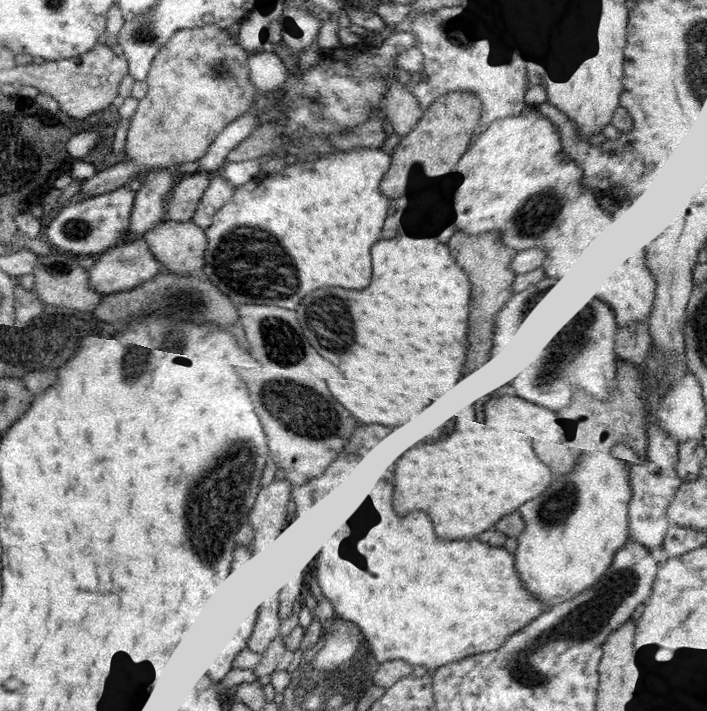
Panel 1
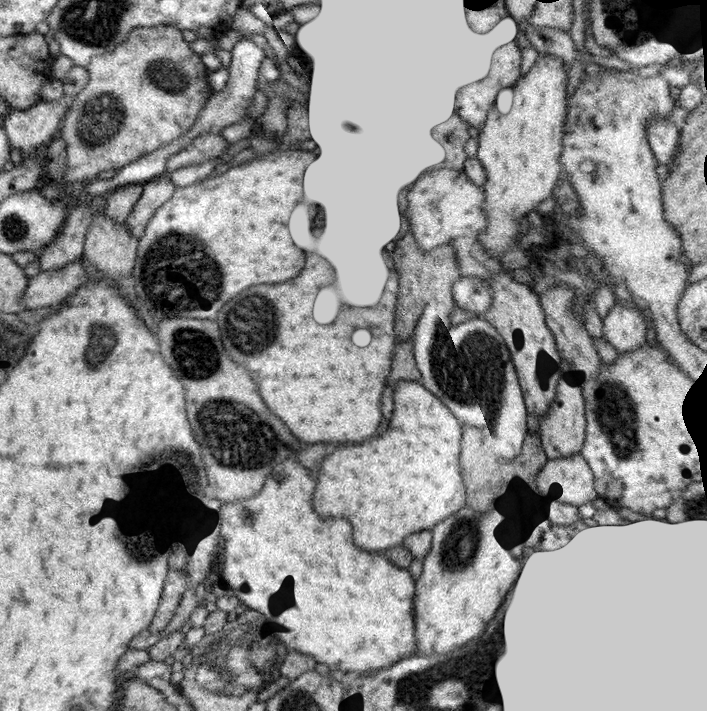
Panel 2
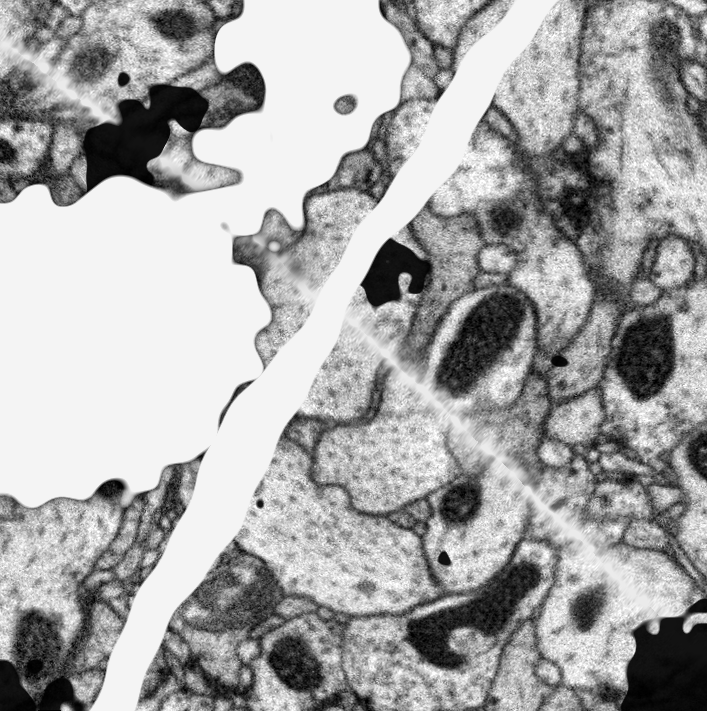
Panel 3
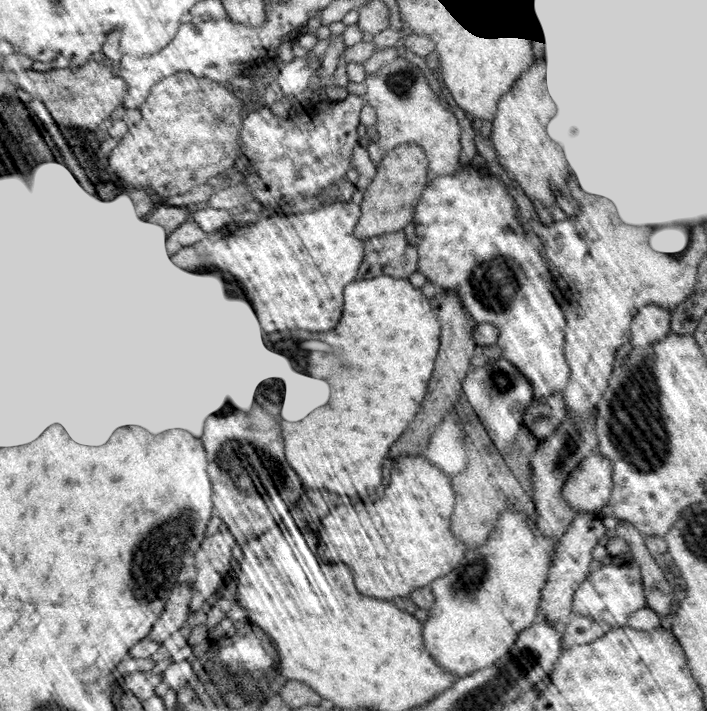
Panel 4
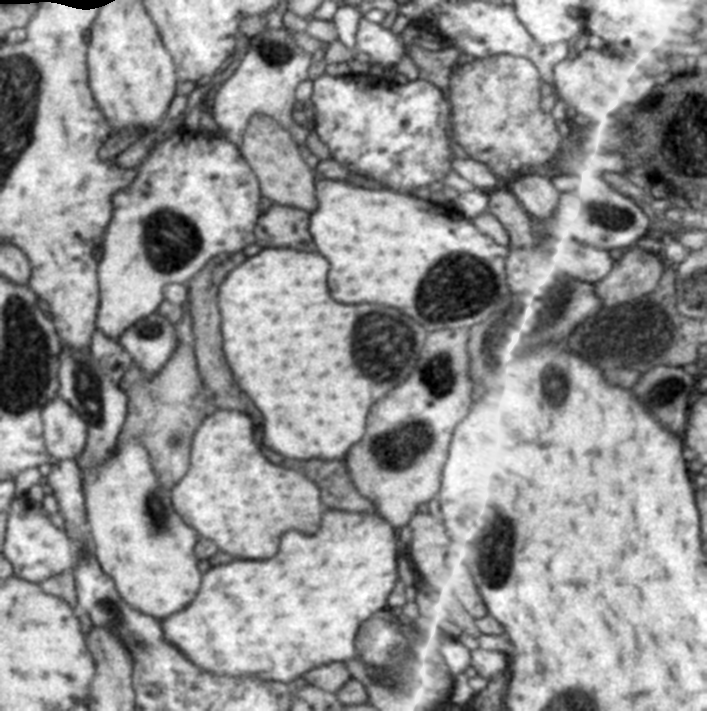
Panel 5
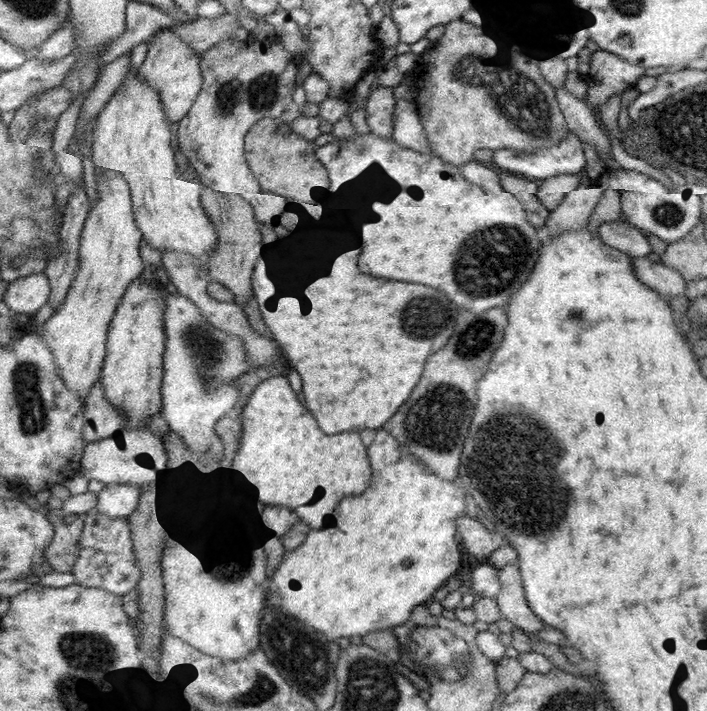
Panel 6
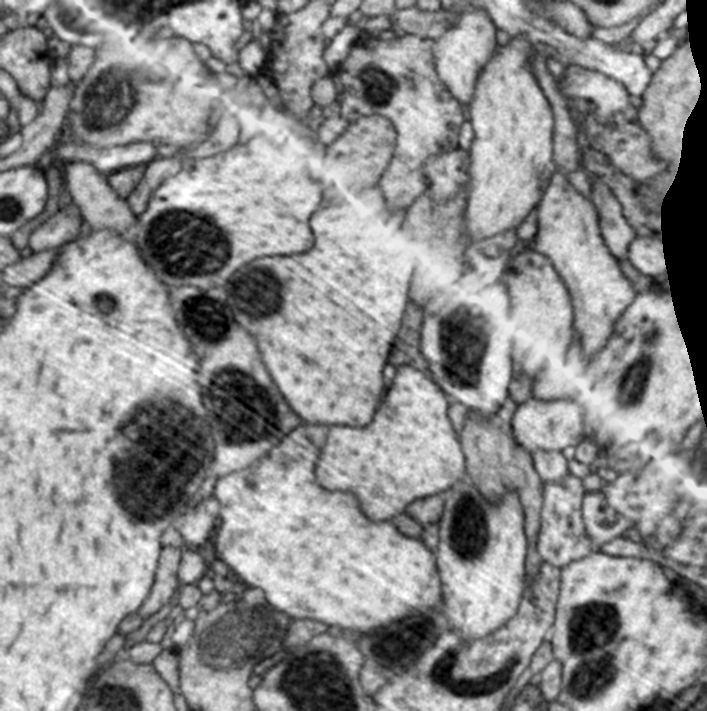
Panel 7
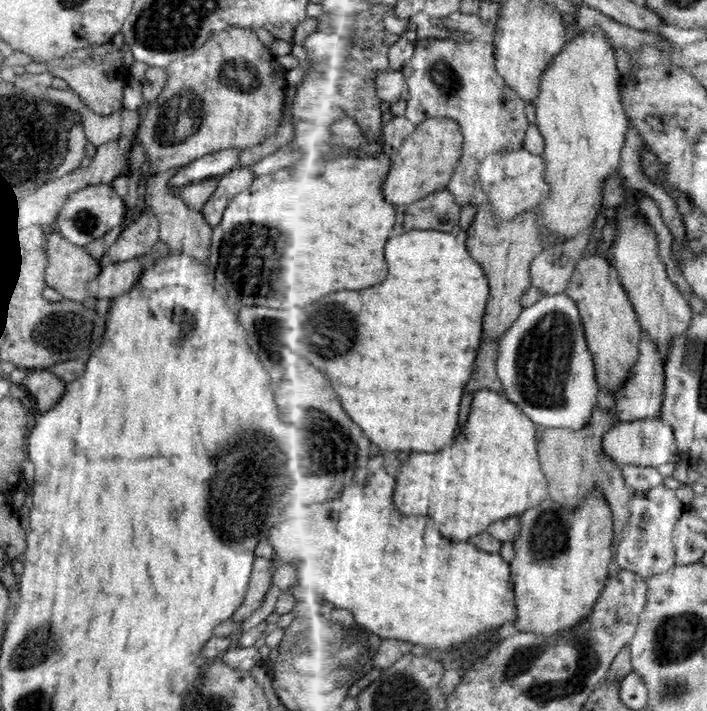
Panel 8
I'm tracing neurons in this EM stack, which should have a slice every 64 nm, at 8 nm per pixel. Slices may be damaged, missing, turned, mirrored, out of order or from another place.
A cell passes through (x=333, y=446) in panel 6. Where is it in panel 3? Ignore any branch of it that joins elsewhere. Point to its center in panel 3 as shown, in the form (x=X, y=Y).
(x=400, y=458)

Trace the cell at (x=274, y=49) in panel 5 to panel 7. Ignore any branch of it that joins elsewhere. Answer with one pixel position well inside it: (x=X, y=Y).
(x=395, y=78)

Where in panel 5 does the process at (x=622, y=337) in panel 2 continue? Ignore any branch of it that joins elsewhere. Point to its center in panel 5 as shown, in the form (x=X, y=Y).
(x=10, y=261)

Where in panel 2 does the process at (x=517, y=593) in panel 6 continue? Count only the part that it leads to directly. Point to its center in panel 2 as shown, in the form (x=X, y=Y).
(x=175, y=586)

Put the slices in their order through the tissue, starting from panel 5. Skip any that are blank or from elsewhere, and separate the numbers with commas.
5, 4, 1, 3, 2, 8, 7, 6

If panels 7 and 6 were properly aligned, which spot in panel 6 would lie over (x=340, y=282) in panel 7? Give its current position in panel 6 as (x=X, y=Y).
(x=333, y=304)

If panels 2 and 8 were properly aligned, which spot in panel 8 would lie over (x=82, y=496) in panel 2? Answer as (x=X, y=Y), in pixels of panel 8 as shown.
(x=173, y=487)

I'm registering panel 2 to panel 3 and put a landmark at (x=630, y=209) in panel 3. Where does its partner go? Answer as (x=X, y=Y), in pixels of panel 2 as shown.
(x=586, y=267)

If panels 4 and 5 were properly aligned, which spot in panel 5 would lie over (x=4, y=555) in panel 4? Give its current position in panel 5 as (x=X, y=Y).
(x=644, y=537)

